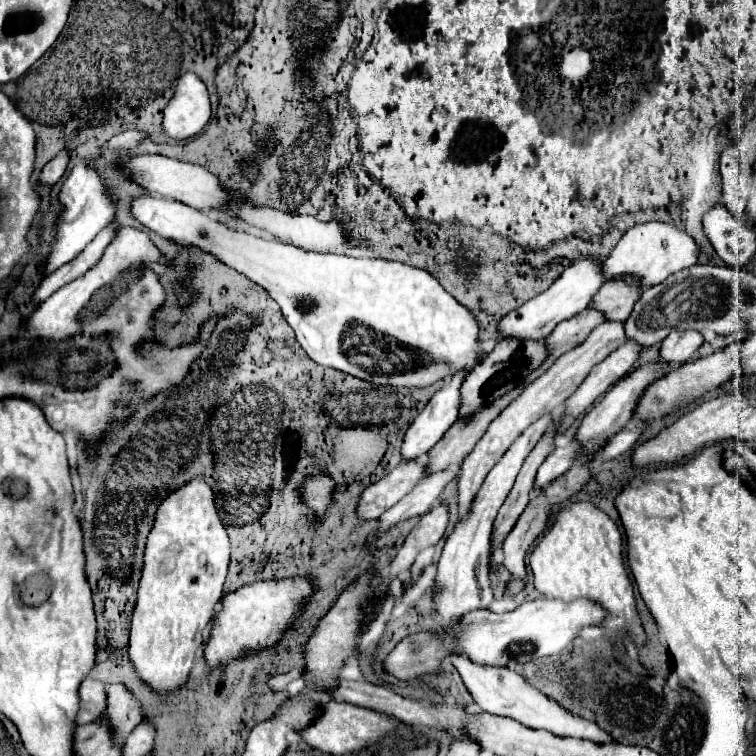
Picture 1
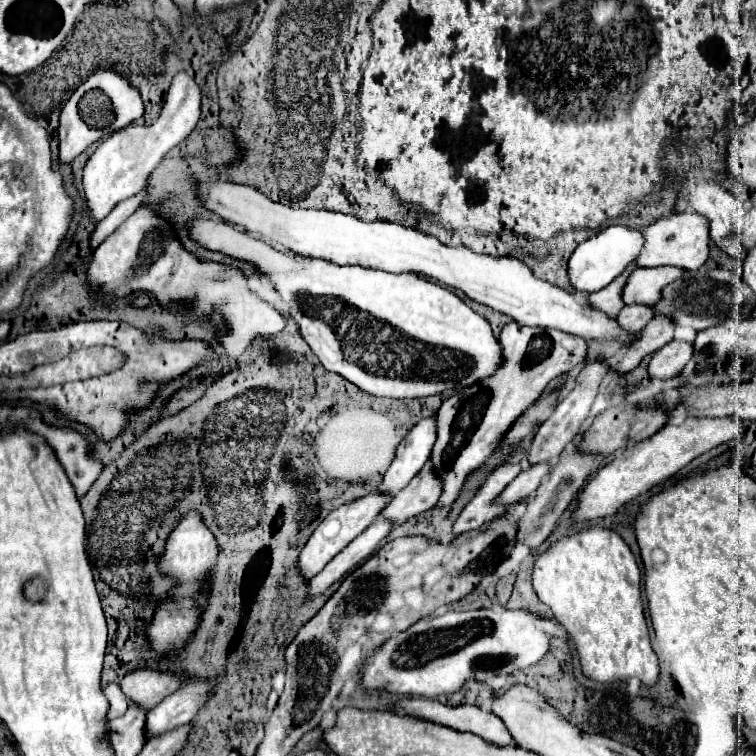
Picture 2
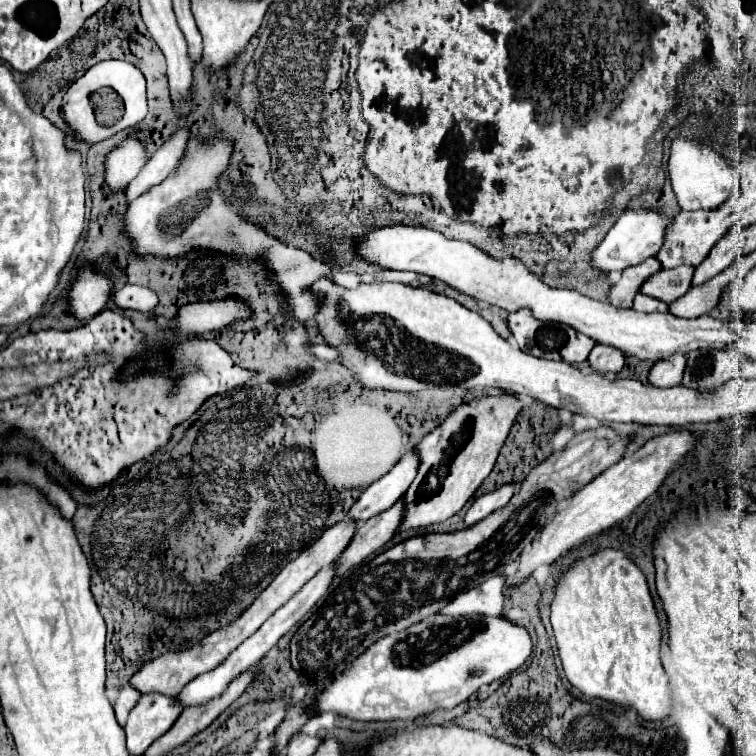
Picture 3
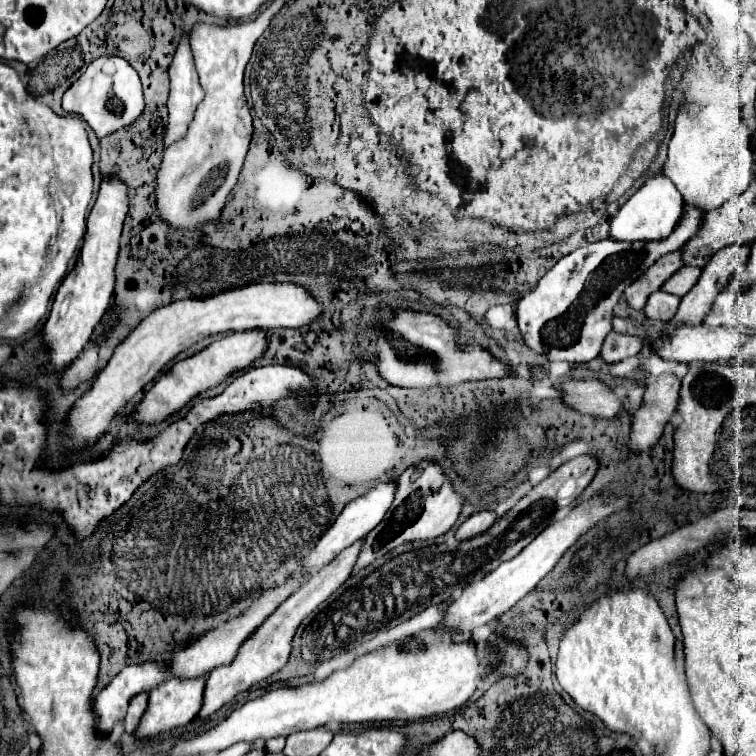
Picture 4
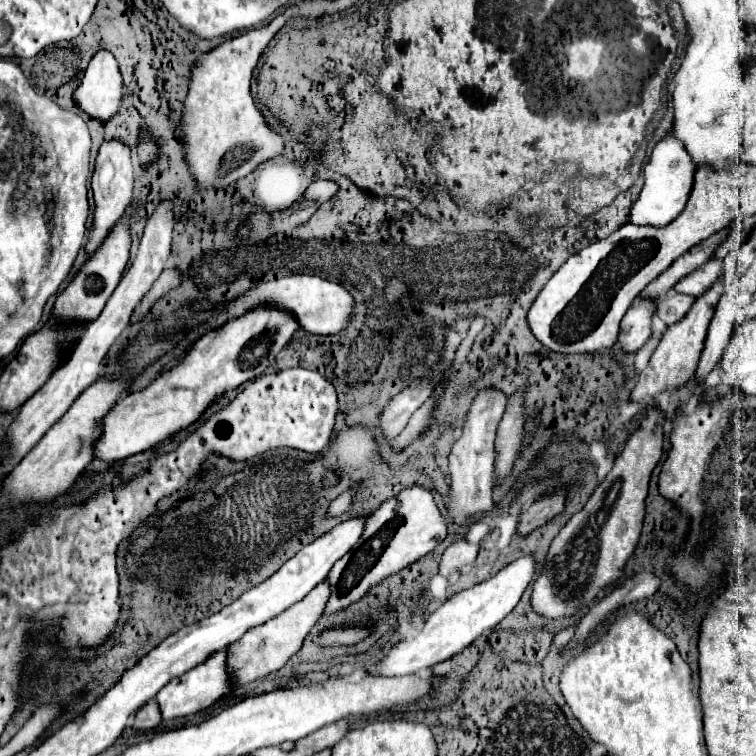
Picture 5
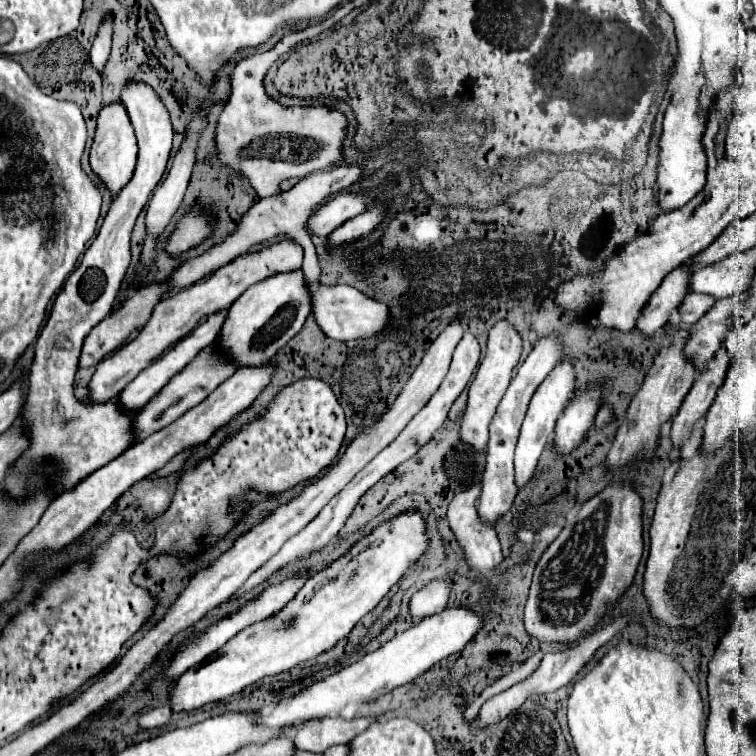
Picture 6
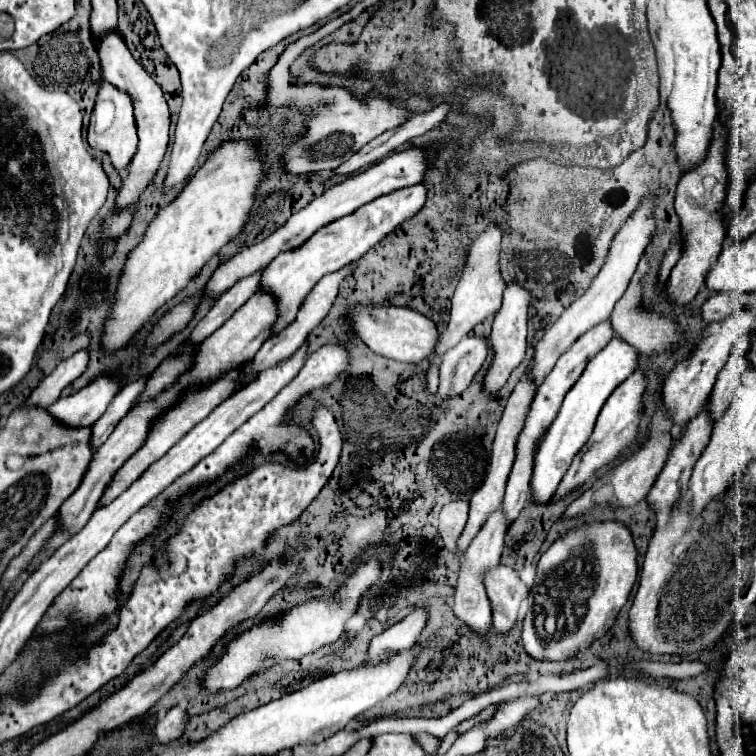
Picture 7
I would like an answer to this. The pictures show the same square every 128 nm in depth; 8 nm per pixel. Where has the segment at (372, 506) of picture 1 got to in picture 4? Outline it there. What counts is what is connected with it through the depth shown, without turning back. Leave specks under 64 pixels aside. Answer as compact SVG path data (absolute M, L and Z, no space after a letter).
M296 578L296 580L288 580L284 584L276 584L274 588L266 590L246 612L242 612L240 616L220 624L216 630L204 634L202 638L194 640L192 644L188 644L188 648L180 648L176 652L172 652L172 672L174 676L178 678L196 678L196 676L202 676L202 674L208 674L212 672L212 668L220 666L220 664L228 664L234 656L236 656L236 650L240 648L240 644L264 622L264 618L268 618L268 614L272 614L280 604L282 600L286 600L290 596L290 592L294 592L306 578Z

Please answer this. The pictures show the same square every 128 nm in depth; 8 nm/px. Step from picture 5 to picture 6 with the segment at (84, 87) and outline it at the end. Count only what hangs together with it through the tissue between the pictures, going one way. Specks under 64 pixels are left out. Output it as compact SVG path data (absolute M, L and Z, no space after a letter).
M104 16L102 18L102 26L98 28L98 34L96 34L96 40L92 44L92 50L90 50L90 62L92 66L102 72L106 60L108 60L108 54L110 54L110 42L112 42L112 16Z

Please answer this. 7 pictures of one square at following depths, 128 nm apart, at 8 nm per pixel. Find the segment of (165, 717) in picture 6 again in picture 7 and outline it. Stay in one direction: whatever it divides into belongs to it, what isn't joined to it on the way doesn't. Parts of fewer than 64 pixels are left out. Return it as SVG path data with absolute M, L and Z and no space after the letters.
M180 706L170 708L156 724L156 736L160 744L168 744L172 740L178 740L188 726L188 712Z

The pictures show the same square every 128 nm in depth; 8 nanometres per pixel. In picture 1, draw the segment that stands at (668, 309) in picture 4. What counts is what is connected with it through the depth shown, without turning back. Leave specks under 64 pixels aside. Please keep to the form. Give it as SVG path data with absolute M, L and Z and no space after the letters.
M606 320L604 324L600 324L596 330L592 330L592 334L584 340L584 344L576 346L572 352L566 352L564 356L560 356L542 376L538 376L532 384L528 384L528 388L510 402L508 408L504 408L496 420L492 420L492 424L488 426L488 430L484 432L484 436L478 440L476 448L468 454L468 458L464 460L462 472L460 472L460 482L458 482L458 504L460 504L460 516L464 512L468 512L470 502L474 498L474 494L478 492L478 488L482 486L486 474L496 466L496 462L506 454L506 450L514 444L514 440L528 428L528 424L534 424L536 420L540 420L546 414L558 414L562 410L562 404L568 396L572 396L572 392L576 392L576 388L582 384L584 376L588 376L588 372L600 364L606 356L610 356L616 348L620 348L620 344L626 342L626 332L624 332L624 322L618 320Z

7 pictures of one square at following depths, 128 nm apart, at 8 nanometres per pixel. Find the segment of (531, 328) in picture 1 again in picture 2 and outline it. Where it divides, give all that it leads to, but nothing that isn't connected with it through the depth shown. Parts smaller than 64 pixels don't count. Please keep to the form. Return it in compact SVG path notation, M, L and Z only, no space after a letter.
M612 226L612 228L604 228L602 232L598 232L596 236L588 238L586 242L582 242L572 258L570 258L570 282L574 284L576 290L584 290L584 292L598 292L602 288L606 288L616 276L620 276L624 272L624 268L628 264L632 264L644 246L644 230L634 230L630 226Z

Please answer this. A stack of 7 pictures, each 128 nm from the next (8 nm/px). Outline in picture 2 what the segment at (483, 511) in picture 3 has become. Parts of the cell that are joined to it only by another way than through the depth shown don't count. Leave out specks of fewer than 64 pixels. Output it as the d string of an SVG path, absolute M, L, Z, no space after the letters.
M534 464L526 470L520 470L520 474L512 480L512 484L508 484L508 488L504 488L504 492L498 496L498 504L512 504L512 502L520 502L524 498L528 498L540 484L540 480L548 474L548 466L546 464Z

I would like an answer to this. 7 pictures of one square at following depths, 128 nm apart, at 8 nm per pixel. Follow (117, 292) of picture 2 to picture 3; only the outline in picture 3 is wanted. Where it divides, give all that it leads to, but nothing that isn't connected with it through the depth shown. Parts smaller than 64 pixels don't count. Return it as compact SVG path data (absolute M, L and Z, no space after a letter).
M222 136L212 140L190 140L182 162L176 166L176 172L152 186L128 206L124 228L136 254L178 256L192 248L228 252L230 244L238 244L240 252L246 254L246 250L256 250L260 246L258 240L262 240L264 232L234 212L230 204L224 202L218 186L220 176L232 162L232 150L232 140Z

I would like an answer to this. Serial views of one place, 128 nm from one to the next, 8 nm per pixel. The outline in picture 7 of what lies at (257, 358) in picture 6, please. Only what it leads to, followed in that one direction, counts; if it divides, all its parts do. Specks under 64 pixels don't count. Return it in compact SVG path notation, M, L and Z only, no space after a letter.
M422 182L408 186L408 188L400 188L390 194L384 194L384 196L364 204L356 212L320 228L300 248L294 248L290 252L282 252L280 256L276 256L264 270L264 276L260 282L260 288L268 290L272 296L276 296L276 302L278 302L278 322L276 322L276 328L272 334L280 332L280 328L288 326L296 318L296 312L298 312L304 296L312 290L312 286L322 276L336 272L338 268L364 256L372 246L376 246L380 240L384 240L388 234L392 234L402 222L416 216L424 208L426 196L428 196L428 188Z

